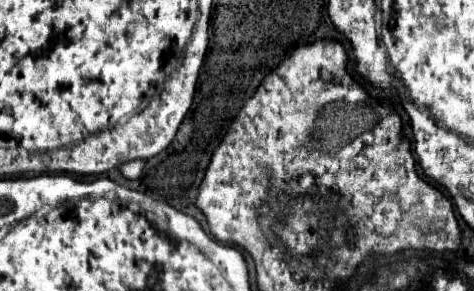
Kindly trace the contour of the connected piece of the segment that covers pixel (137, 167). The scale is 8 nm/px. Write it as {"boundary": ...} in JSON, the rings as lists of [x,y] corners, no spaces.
{"boundary":[[[130,162],[130,164],[120,166],[120,172],[122,172],[124,178],[128,178],[128,180],[136,180],[136,178],[140,178],[142,168],[144,168],[144,162]]]}

